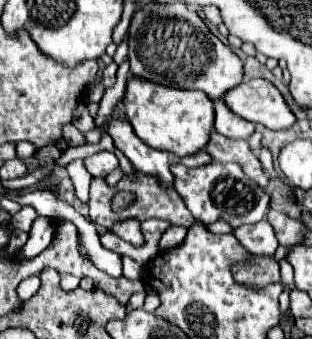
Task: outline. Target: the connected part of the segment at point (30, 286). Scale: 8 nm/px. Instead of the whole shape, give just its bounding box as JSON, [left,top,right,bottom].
[16,275,40,301]

